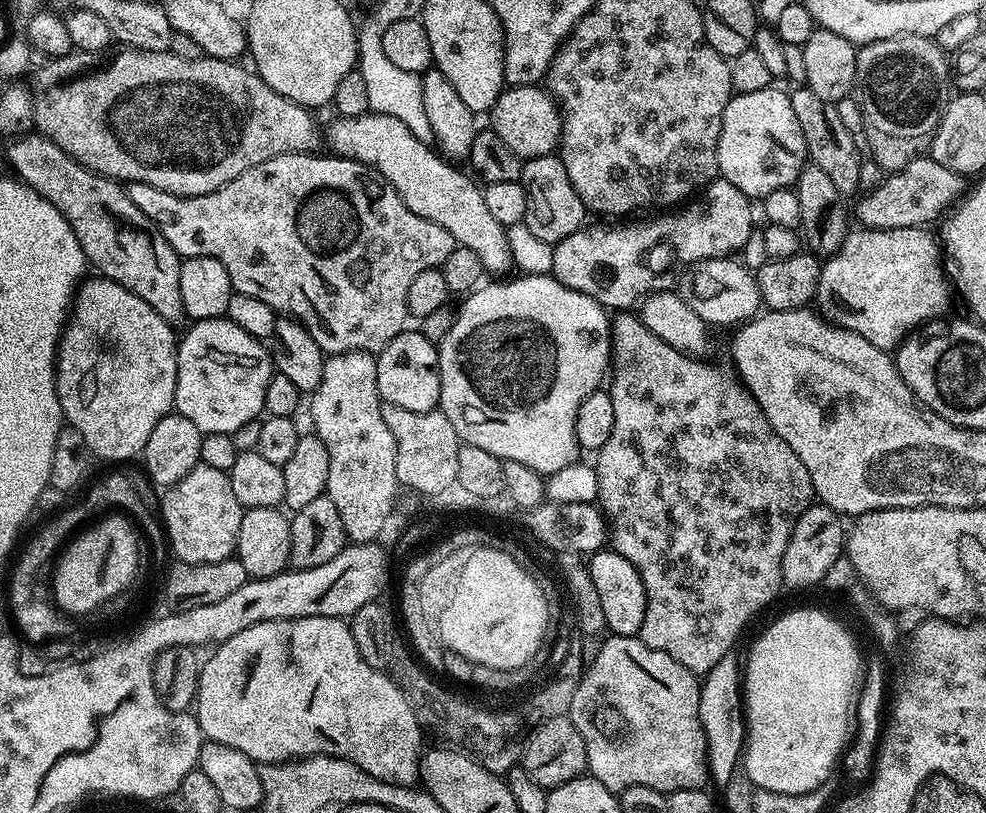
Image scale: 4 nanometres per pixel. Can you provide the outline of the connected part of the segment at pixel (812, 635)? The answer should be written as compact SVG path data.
M796 608L785 616L780 616L752 644L752 653L748 656L748 668L742 672L742 700L746 705L746 751L742 756L742 772L756 783L757 789L778 794L806 794L818 786L829 783L828 775L832 767L841 759L846 745L850 740L850 717L854 712L854 697L862 680L862 657L852 641L852 636L832 616L819 612L816 608Z

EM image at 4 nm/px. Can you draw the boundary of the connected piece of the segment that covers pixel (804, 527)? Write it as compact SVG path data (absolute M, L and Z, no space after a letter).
M819 502L809 504L805 512L800 515L790 538L786 542L786 554L782 554L782 578L787 587L812 588L823 585L826 570L834 566L834 562L842 559L846 552L846 524L840 513L835 512L830 506Z

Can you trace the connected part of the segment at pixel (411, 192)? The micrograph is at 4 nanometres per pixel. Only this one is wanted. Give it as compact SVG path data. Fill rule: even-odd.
M381 112L336 118L328 132L328 140L335 155L376 169L395 186L396 193L411 212L430 222L438 222L446 234L456 239L459 247L474 250L485 273L504 272L513 267L505 225L490 215L481 185L467 171L459 172L455 163L446 162L439 151L410 134L408 127L398 122L398 118L390 118Z

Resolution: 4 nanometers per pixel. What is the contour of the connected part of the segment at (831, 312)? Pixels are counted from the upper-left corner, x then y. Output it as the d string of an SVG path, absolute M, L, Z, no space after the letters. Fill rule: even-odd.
M927 227L923 228L869 228L867 230L849 231L848 237L844 240L844 245L840 251L834 255L827 257L823 261L820 269L820 291L818 293L819 311L823 313L829 321L835 322L843 328L848 328L854 334L860 334L862 338L872 342L874 346L885 350L895 350L899 348L900 343L904 341L905 336L917 331L921 326L945 315L944 312L948 308L948 284L950 288L950 280L944 277L944 264L940 261L940 252L942 256L942 244L939 239L937 241L928 233ZM832 296L836 296L836 300L840 304L832 304Z

